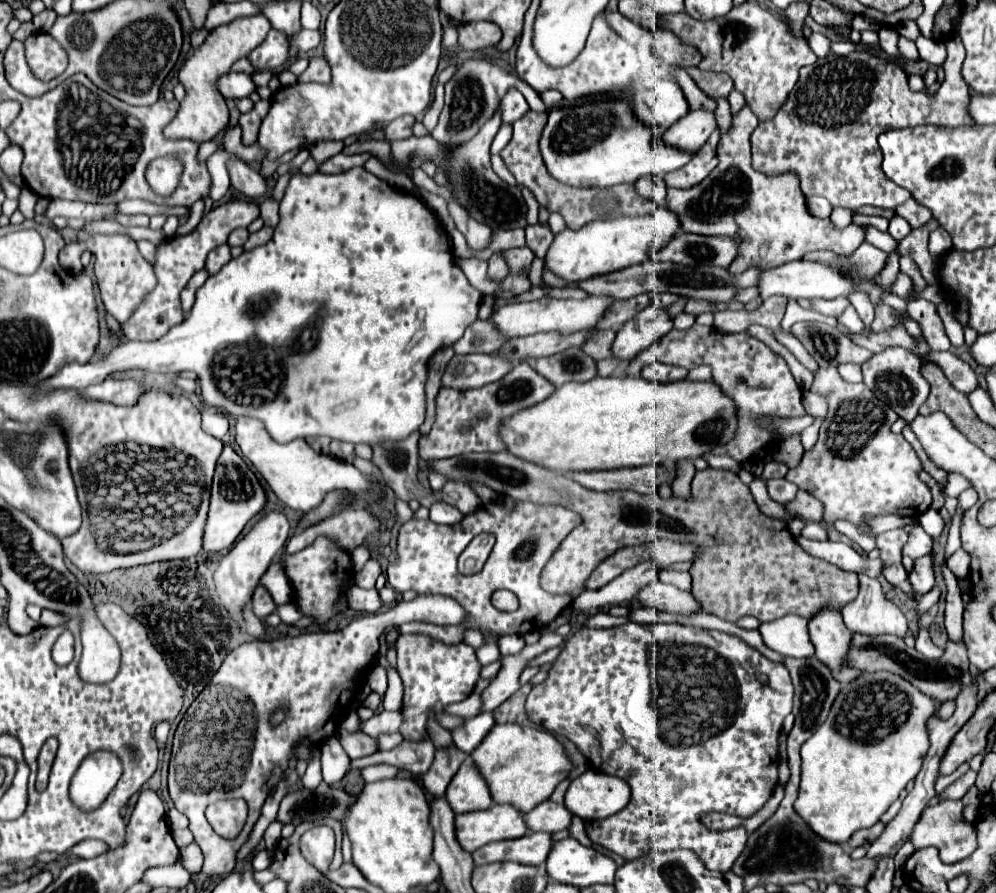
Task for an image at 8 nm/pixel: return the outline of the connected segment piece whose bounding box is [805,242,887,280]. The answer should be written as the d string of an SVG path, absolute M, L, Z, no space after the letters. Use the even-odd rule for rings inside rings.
M863 242L853 256L849 258L837 258L831 252L811 252L805 256L807 260L821 260L825 264L831 264L839 270L843 270L847 276L855 278L855 280L863 280L863 278L875 278L881 268L885 266L885 258L887 254L875 246L871 246L869 242Z

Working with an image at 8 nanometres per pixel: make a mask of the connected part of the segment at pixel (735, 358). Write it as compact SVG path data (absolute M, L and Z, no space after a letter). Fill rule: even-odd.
M693 324L687 330L671 330L667 336L659 340L659 348L655 350L655 358L663 364L681 366L685 370L693 370L701 364L711 366L713 382L727 394L735 404L737 414L737 432L719 448L713 448L715 454L727 454L739 464L745 464L747 460L755 458L759 450L773 446L773 434L767 430L759 430L753 420L757 416L803 416L805 408L801 404L803 392L799 384L795 382L787 362L771 352L769 346L765 346L761 340L753 338L749 332L737 332L727 334L719 332L713 326L701 326Z

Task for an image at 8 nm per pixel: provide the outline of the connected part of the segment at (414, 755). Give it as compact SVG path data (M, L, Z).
M405 740L391 750L381 750L367 758L353 760L351 770L365 768L371 764L391 764L401 770L409 770L413 774L425 774L425 770L429 770L433 762L433 756L435 756L435 746L429 740L423 740L423 744L407 744Z

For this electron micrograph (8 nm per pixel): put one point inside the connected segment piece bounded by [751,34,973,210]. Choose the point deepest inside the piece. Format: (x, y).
(826, 132)

